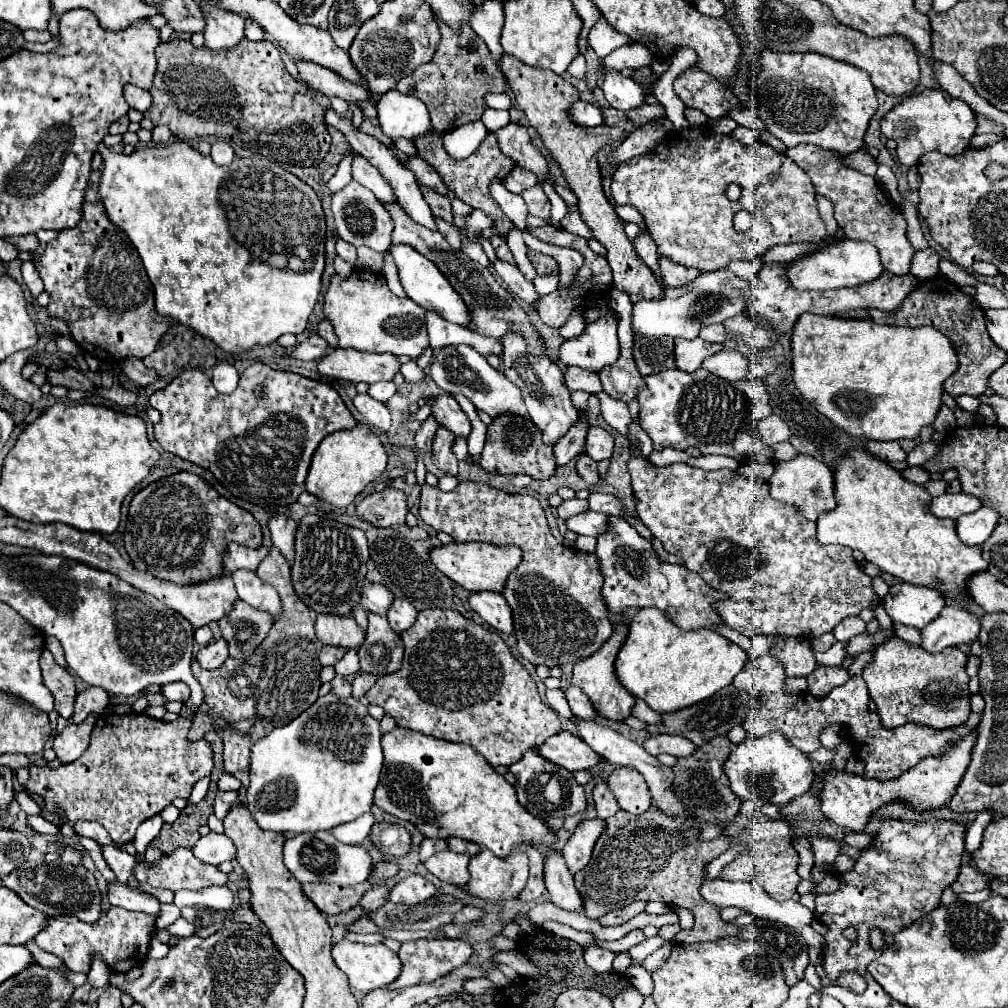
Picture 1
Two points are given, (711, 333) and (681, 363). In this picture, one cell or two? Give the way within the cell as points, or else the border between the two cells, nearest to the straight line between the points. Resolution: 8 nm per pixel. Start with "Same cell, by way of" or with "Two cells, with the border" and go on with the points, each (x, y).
Two cells, with the border (699, 336), (708, 343), (725, 344)

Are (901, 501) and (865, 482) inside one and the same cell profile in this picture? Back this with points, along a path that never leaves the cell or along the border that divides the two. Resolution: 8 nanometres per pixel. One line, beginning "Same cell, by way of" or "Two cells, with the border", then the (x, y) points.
Same cell, by way of (886, 507)

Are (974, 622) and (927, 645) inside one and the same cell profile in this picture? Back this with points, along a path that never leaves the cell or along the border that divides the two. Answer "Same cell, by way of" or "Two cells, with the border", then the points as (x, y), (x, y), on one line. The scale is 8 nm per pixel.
Same cell, by way of (939, 630)

